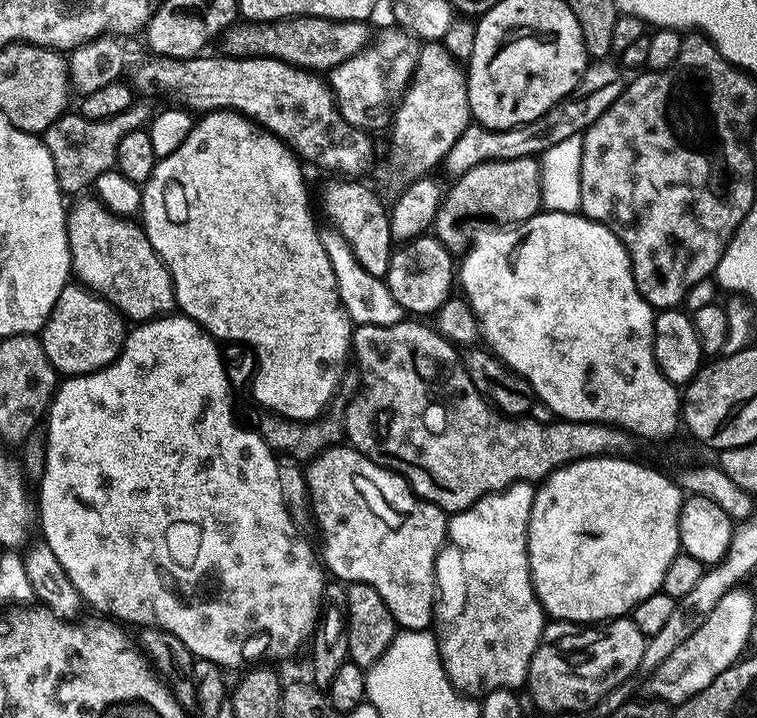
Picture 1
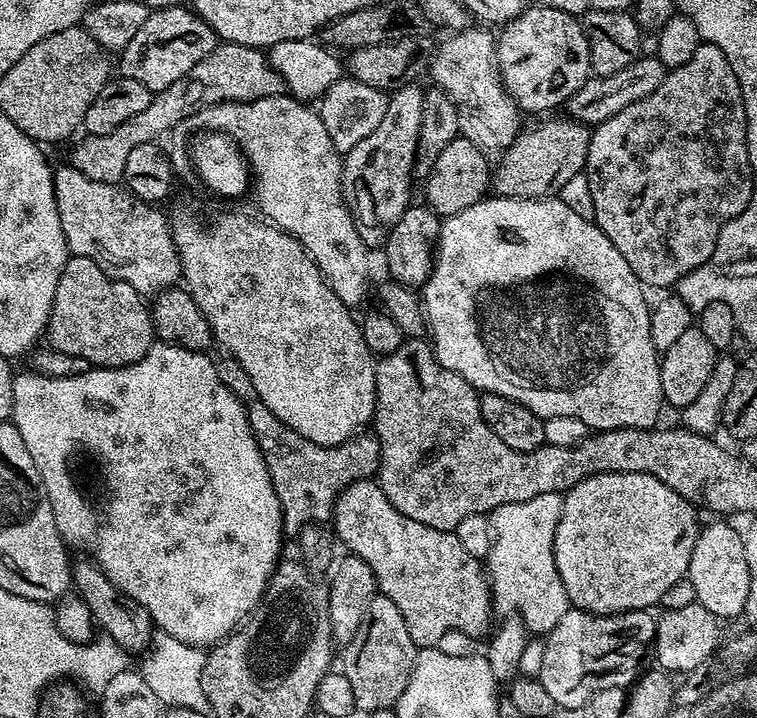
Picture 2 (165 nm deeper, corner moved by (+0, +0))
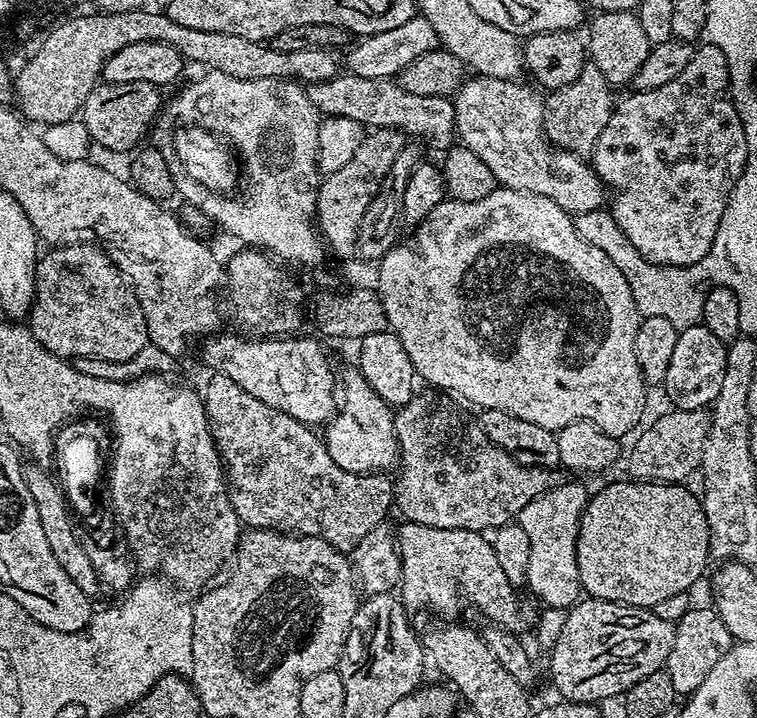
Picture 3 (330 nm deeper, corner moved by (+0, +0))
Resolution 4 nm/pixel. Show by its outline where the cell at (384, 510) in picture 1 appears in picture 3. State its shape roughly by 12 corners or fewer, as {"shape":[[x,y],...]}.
{"shape":[[401,523],[398,596],[524,634],[487,535]]}

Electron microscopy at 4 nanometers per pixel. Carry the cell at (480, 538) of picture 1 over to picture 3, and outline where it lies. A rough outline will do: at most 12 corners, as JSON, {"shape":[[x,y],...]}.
{"shape":[[561,482],[520,511],[527,591],[581,599],[576,539],[590,492]]}

